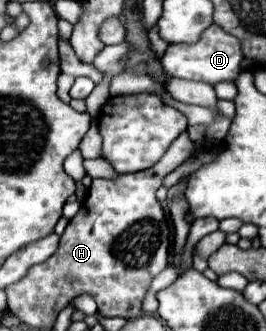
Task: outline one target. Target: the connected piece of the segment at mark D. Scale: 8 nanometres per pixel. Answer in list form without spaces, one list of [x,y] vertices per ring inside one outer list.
[[[211,25],[201,35],[201,41],[197,41],[197,45],[169,45],[161,57],[161,65],[171,77],[205,81],[209,85],[215,85],[219,81],[235,81],[239,73],[245,71],[241,67],[241,59],[243,59],[243,53],[241,53],[239,39],[225,33],[219,25]]]

